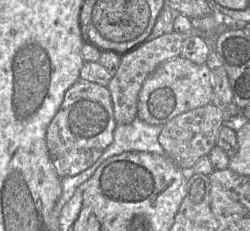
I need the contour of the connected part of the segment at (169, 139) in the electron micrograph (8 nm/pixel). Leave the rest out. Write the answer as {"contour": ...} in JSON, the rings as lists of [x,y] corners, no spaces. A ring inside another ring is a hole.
{"contour":[[[212,102],[186,111],[162,125],[159,143],[170,157],[181,168],[192,168],[196,161],[208,155],[216,145],[221,127],[225,124],[223,114]]]}

